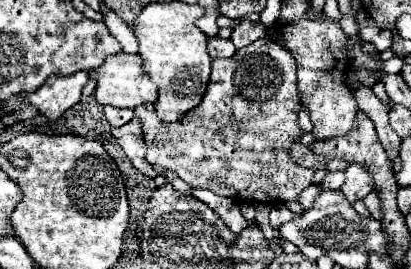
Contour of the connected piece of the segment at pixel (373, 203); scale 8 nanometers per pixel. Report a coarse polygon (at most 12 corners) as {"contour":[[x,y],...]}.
{"contour":[[376,192],[364,198],[366,208],[376,220],[382,220],[382,200]]}

